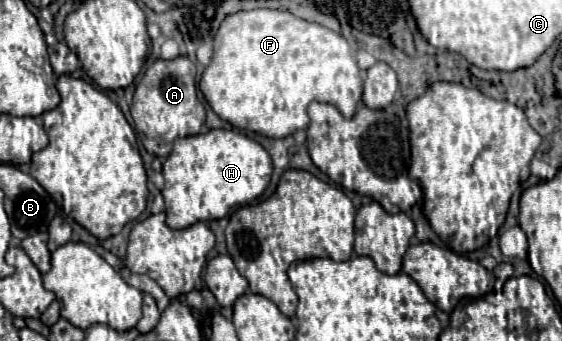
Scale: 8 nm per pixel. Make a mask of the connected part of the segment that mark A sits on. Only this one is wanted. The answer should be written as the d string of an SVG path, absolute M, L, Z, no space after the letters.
M187 57L175 59L157 59L137 83L133 101L131 101L131 117L135 123L135 131L145 149L157 157L167 157L171 153L171 145L175 137L187 137L201 131L205 123L205 107L197 99L195 87L195 63Z

